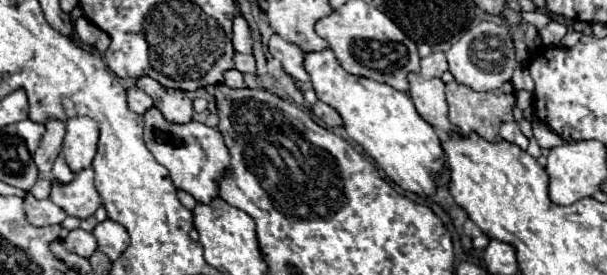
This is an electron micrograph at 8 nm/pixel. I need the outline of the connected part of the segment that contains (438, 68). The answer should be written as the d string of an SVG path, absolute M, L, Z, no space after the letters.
M435 51L421 61L421 75L425 79L441 77L445 71L447 71L447 59L445 59L445 53L441 51Z

